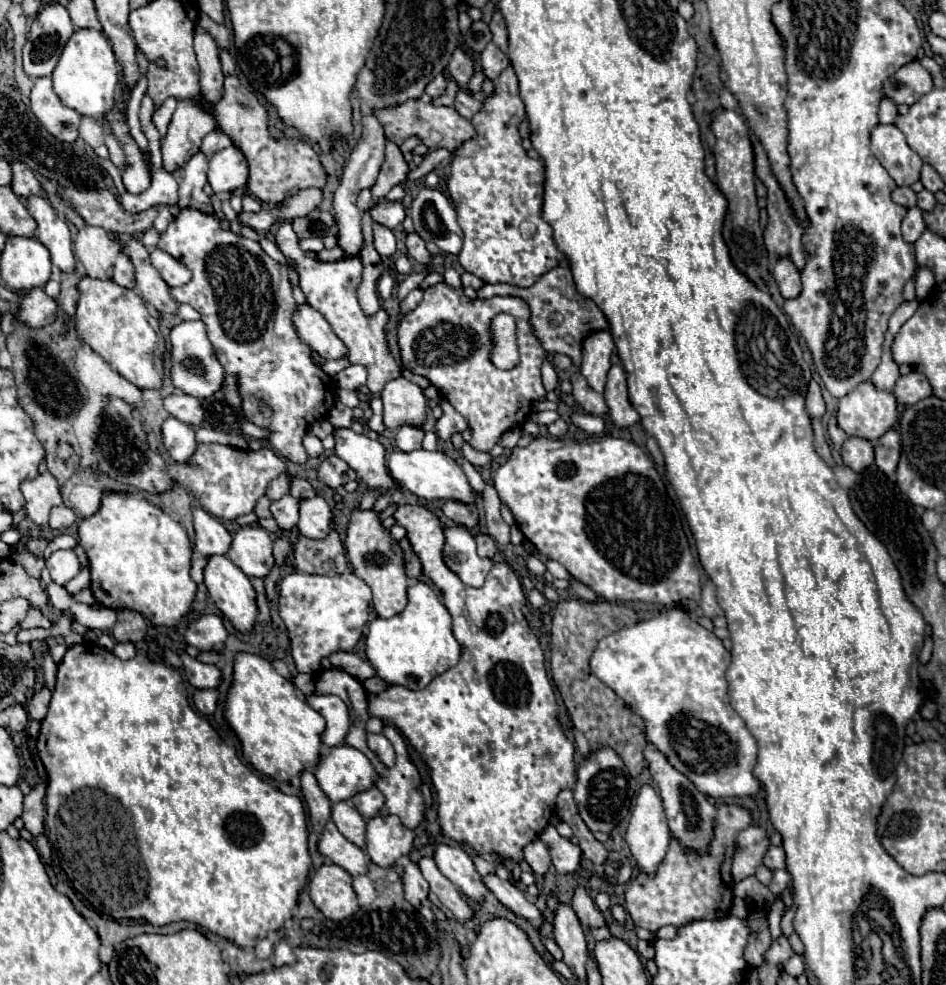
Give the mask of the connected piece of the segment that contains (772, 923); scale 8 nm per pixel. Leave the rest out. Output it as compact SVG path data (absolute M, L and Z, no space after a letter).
M777 897L773 906L768 912L768 923L771 935L774 939L782 936L781 920L784 916L784 905L780 897Z

